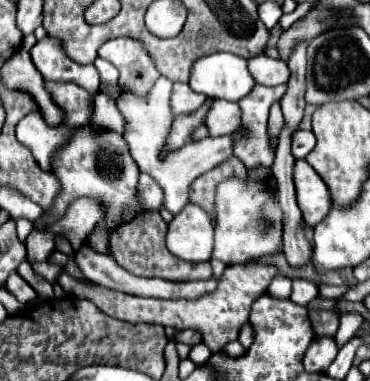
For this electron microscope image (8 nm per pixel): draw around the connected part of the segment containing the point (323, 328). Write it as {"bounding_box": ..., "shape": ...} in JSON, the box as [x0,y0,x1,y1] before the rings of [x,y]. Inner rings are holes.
{"bounding_box":[309,311,339,337],"shape":[[[309,311],[309,319],[315,337],[333,337],[339,325],[339,315],[335,315],[335,311]]]}

